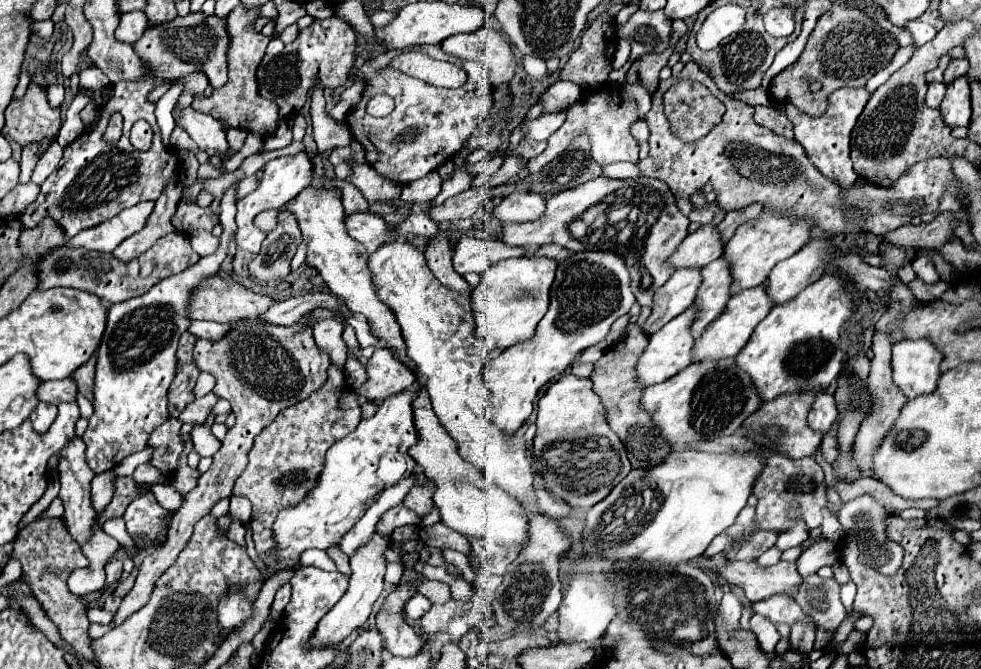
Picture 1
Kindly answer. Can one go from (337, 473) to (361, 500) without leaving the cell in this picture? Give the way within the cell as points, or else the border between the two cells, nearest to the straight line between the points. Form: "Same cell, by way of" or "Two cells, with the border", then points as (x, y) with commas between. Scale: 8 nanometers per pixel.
Same cell, by way of (351, 485)

